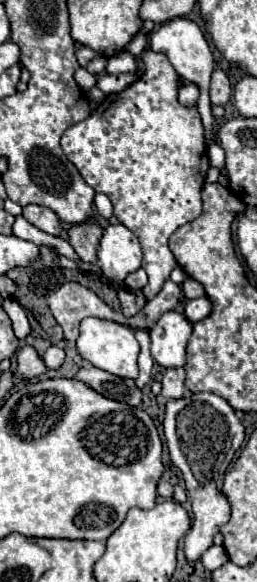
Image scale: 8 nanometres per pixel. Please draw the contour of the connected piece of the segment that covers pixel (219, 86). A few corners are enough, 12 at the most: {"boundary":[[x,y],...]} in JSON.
{"boundary":[[221,69],[211,77],[209,95],[213,105],[231,99],[231,83]]}

